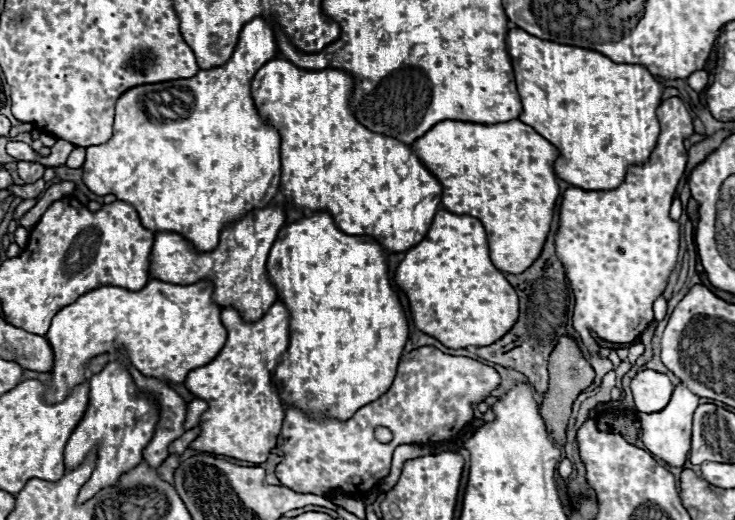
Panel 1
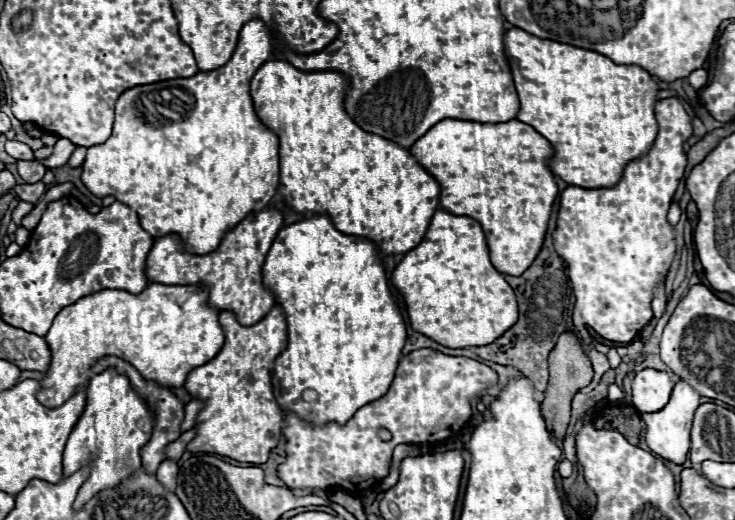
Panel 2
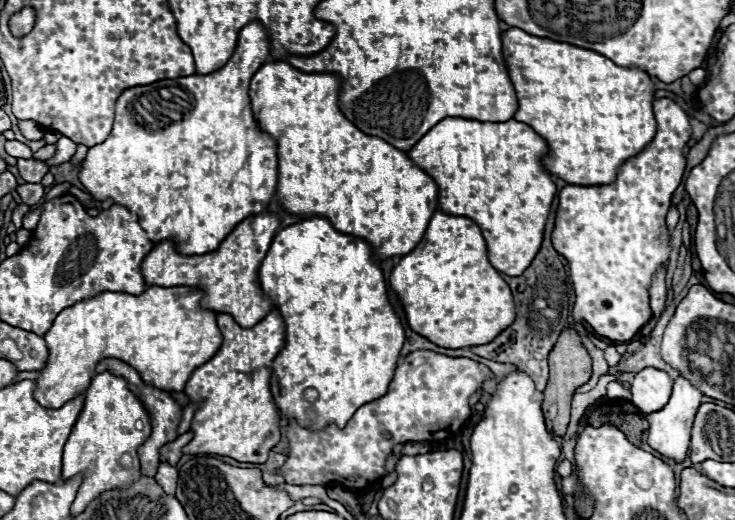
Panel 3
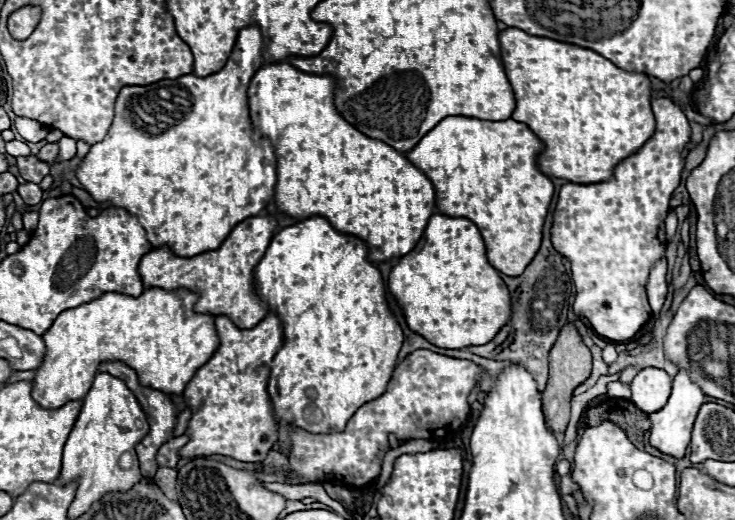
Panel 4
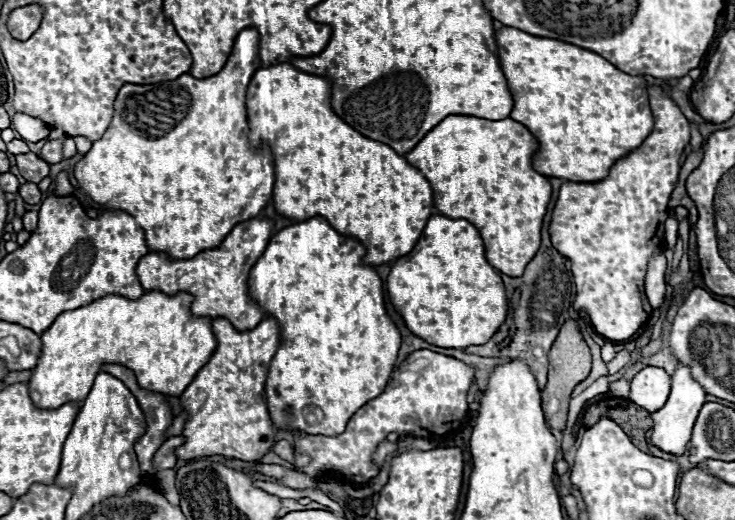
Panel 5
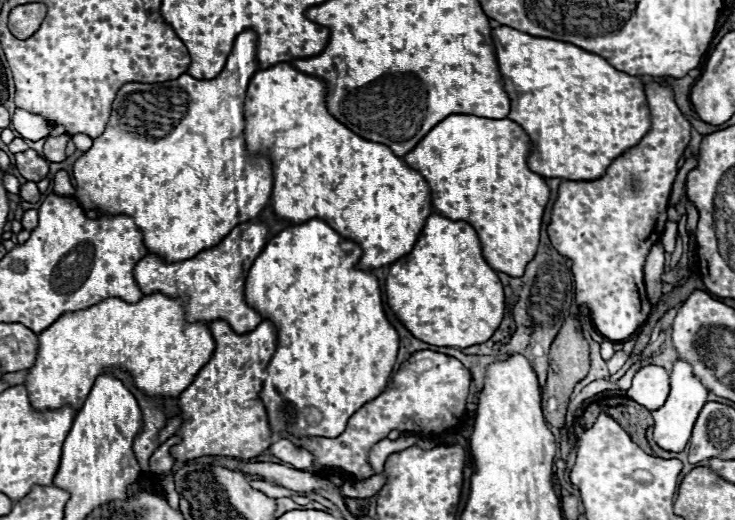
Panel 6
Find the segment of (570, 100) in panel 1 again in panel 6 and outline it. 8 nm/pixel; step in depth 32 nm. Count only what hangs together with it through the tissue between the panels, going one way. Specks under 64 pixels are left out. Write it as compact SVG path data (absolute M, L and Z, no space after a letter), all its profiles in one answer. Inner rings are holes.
M510 26L492 28L498 70L506 94L510 96L508 118L518 122L528 134L532 148L528 168L544 178L562 180L596 180L624 150L636 146L650 130L650 112L646 106L644 84L638 76L630 76L612 68L602 56L586 52L574 44L536 38Z

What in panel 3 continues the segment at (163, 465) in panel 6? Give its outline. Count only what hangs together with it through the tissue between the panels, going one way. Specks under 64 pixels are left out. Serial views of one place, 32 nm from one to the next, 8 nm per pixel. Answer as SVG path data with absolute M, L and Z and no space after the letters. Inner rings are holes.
M186 432L186 434L178 436L176 440L164 444L162 450L160 450L160 462L166 462L166 464L170 464L170 466L176 466L176 462L178 462L180 456L182 456L182 448L184 448L188 442L190 442L190 432Z

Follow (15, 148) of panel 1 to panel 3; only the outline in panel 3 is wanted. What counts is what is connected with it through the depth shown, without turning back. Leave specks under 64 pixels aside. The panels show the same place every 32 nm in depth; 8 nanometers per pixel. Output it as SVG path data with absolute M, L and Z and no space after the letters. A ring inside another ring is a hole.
M8 140L6 142L6 152L14 158L30 158L32 156L32 150L24 142L18 142L18 140Z

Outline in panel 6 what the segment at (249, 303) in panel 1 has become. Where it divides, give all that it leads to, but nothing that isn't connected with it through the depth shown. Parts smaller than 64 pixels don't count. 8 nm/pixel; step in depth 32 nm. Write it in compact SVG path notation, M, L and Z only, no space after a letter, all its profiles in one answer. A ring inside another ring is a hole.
M244 222L228 232L220 244L196 254L194 258L166 264L152 254L144 256L134 268L134 278L144 296L160 292L170 298L184 298L184 316L188 324L226 320L234 332L246 334L262 322L262 316L244 300L244 280L250 264L254 264L254 260L266 246L266 236L266 224Z

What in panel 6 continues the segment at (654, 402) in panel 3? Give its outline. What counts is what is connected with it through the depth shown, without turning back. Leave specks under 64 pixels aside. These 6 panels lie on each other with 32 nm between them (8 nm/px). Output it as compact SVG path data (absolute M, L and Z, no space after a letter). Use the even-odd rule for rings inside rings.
M648 364L636 372L626 396L648 410L656 410L666 402L668 390L670 390L668 372L662 366Z

